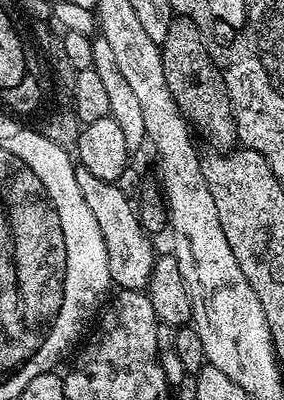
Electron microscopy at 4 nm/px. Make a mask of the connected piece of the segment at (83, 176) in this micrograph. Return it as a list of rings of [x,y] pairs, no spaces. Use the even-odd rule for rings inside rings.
[[[78,167],[74,170],[76,183],[80,187],[80,195],[84,195],[84,203],[88,203],[88,211],[100,226],[100,235],[104,235],[104,247],[108,251],[108,271],[110,280],[118,289],[145,290],[150,282],[150,269],[154,266],[156,250],[150,246],[151,238],[138,222],[135,206],[126,198],[121,184],[96,179],[92,171]]]

